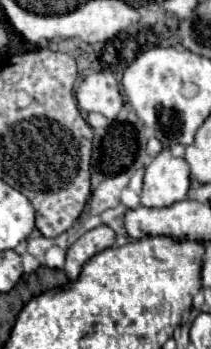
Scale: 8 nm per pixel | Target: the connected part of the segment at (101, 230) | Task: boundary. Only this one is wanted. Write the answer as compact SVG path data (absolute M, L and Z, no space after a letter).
M97 226L95 230L89 230L83 236L79 236L67 250L67 258L65 258L65 266L63 266L69 280L75 282L77 276L81 274L83 264L91 256L103 252L105 248L111 248L113 244L115 244L115 234L109 226Z

